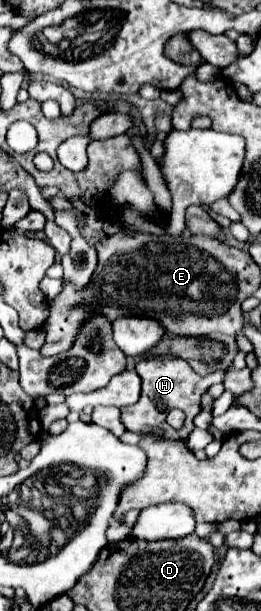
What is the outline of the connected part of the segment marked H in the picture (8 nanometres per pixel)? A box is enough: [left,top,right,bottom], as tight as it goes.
[121,358,225,440]

